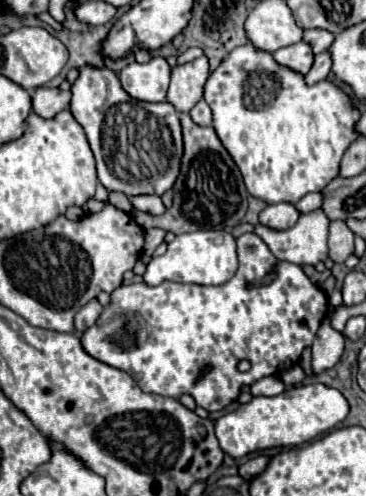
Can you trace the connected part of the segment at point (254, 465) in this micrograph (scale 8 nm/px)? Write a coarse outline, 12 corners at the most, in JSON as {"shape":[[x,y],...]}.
{"shape":[[255,456],[239,466],[245,480],[265,470],[267,456]]}

